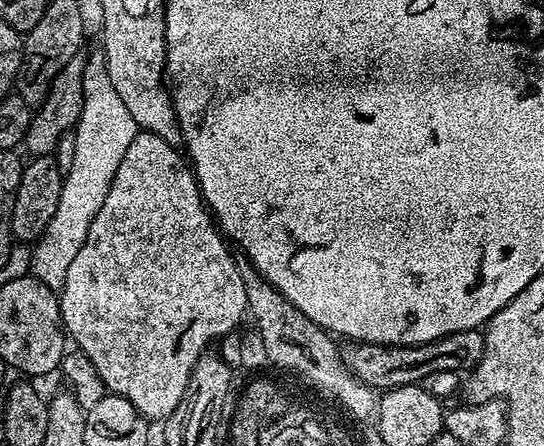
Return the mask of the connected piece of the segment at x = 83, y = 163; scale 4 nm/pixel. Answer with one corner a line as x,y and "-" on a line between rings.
102,53
91,54
84,68
84,107
73,133
76,140
73,168
63,179
61,200
57,200
57,212
53,212
49,228
45,228
31,250
30,273
56,292
62,291
65,276
69,276
69,268
77,252
81,252
85,236
89,236
89,224
93,224
93,216
101,212
101,204
105,204
105,196
109,196
113,176
117,176
125,151
140,133
129,108
125,108
121,96
117,96
113,80
109,80

